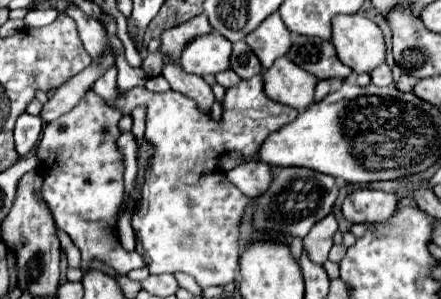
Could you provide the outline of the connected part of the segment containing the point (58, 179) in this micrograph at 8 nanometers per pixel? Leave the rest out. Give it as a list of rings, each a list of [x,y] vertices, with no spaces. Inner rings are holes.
[[[93,91],[85,95],[77,107],[47,123],[37,147],[43,159],[43,199],[47,201],[55,225],[63,229],[81,251],[81,271],[89,271],[91,261],[101,261],[126,275],[131,269],[144,267],[145,261],[137,251],[123,251],[117,235],[117,211],[123,195],[123,163],[115,147],[121,135],[117,123],[123,115],[107,107]]]

